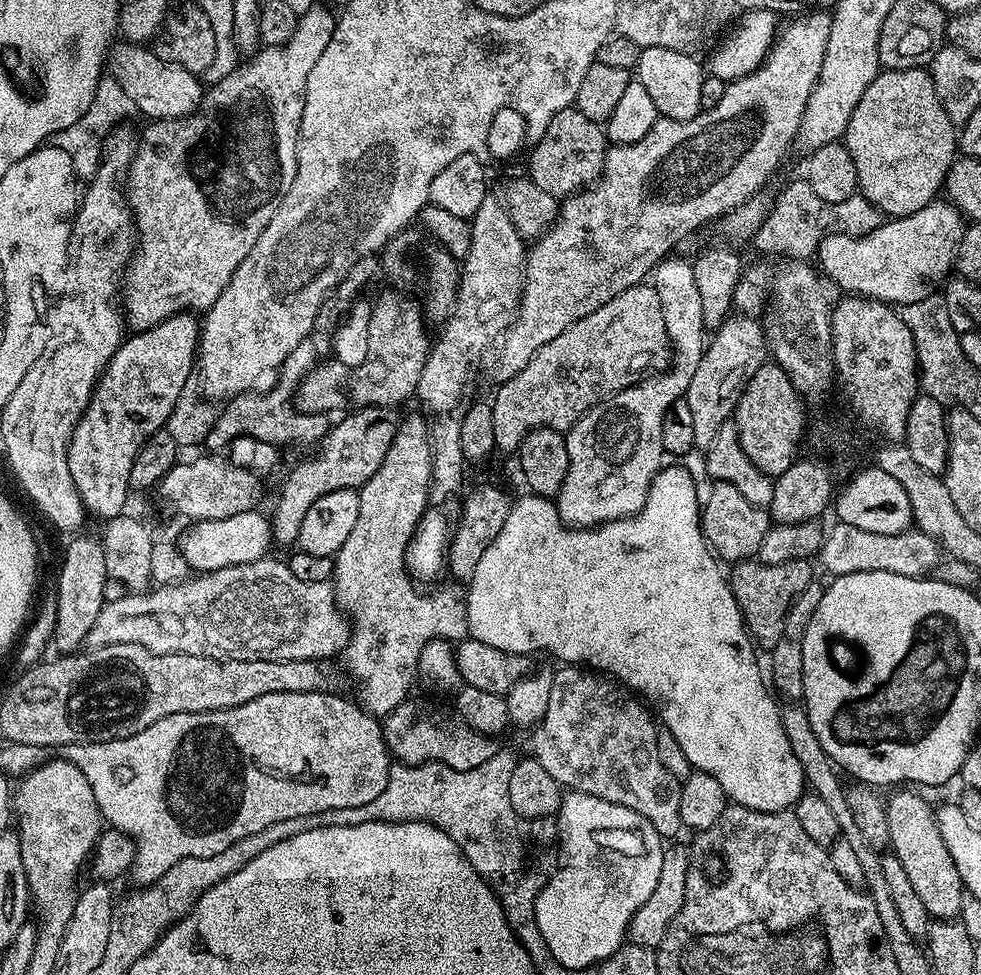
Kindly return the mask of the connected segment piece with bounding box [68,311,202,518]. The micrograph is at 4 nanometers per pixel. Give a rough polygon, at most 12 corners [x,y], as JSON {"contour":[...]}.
{"contour":[[201,321],[129,335],[68,439],[85,513],[125,511],[130,466],[194,376]]}

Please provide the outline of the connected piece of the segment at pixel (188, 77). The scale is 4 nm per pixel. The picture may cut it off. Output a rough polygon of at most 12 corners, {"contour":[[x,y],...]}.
{"contour":[[139,44],[106,68],[139,115],[183,120],[205,96],[197,73]]}

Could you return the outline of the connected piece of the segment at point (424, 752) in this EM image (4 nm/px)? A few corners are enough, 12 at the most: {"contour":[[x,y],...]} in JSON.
{"contour":[[428,700],[383,717],[402,764],[474,770],[498,751],[491,735]]}

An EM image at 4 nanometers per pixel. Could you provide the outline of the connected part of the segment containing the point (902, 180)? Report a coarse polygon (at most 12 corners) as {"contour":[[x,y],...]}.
{"contour":[[927,67],[881,70],[842,143],[885,217],[941,195],[958,128]]}

